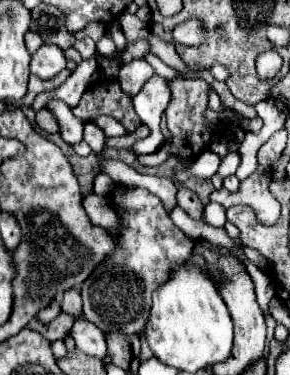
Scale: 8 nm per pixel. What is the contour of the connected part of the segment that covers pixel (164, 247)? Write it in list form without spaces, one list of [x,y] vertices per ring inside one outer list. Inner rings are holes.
[[[117,186],[111,204],[123,218],[123,230],[117,234],[121,248],[83,282],[83,314],[107,334],[137,334],[149,318],[153,290],[157,284],[165,284],[171,272],[189,258],[193,240],[165,216],[161,200],[147,190]]]

